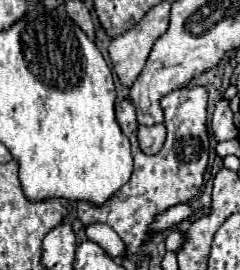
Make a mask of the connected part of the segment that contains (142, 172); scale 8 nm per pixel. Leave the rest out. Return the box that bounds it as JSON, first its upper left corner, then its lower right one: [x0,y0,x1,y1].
[77,86,209,254]

